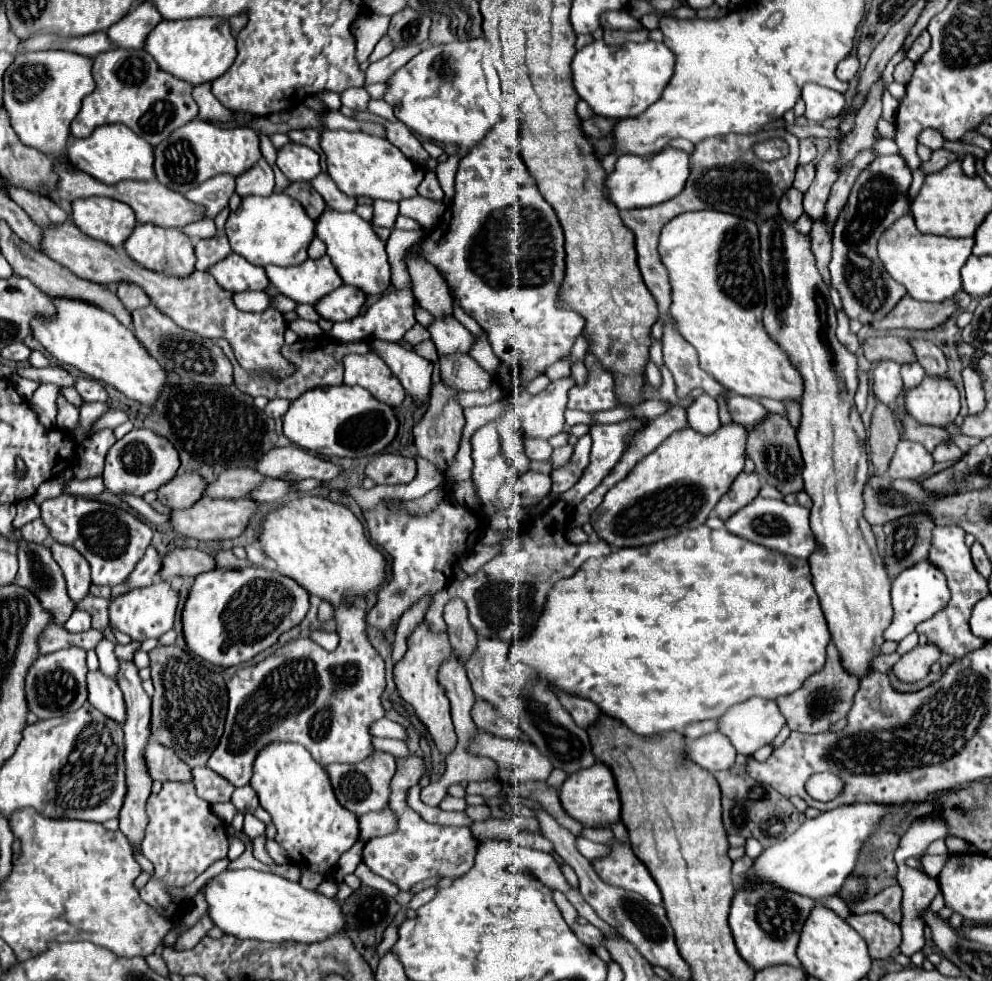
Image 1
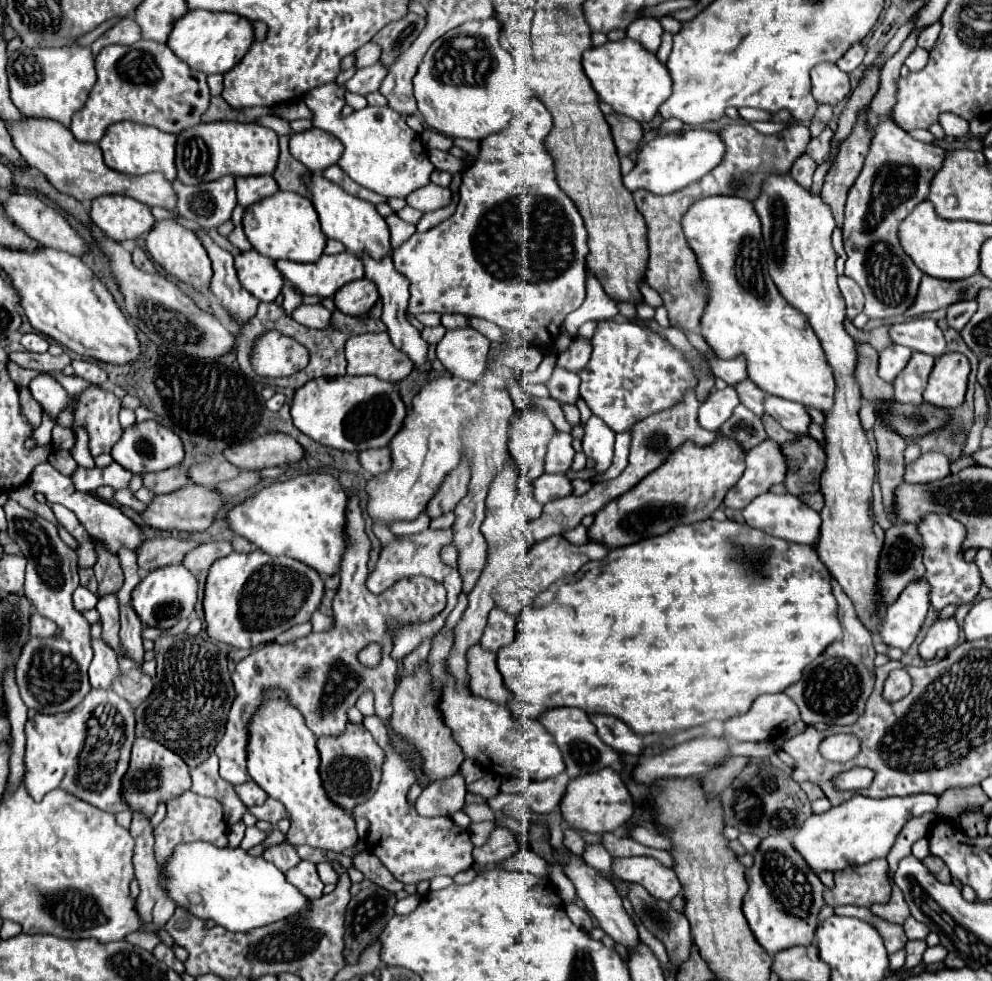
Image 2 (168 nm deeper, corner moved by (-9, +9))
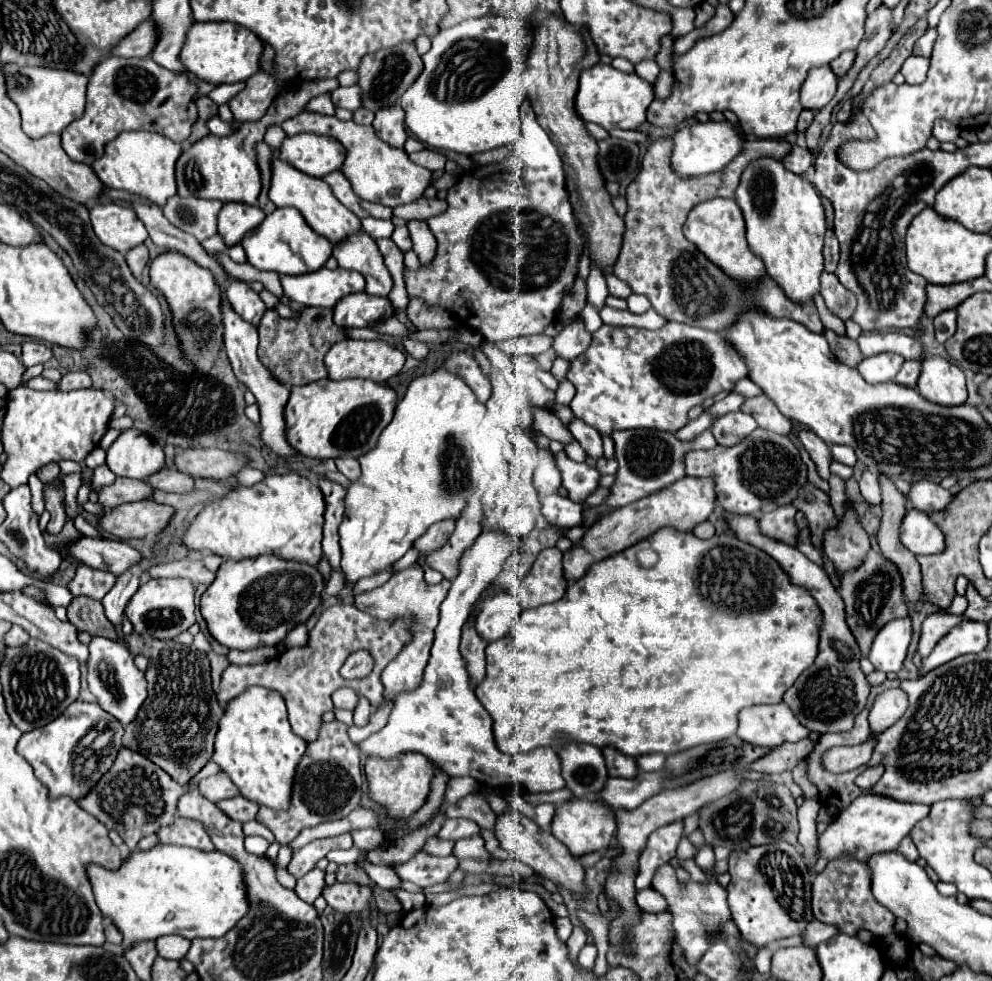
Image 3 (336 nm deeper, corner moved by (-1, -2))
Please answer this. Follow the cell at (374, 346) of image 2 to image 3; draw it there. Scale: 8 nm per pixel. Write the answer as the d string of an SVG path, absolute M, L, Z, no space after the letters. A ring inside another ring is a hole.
M347 338L347 340L335 342L329 348L323 362L333 380L369 378L375 382L387 382L391 376L395 376L403 368L405 354L397 346L393 346L385 340L351 340L351 338Z

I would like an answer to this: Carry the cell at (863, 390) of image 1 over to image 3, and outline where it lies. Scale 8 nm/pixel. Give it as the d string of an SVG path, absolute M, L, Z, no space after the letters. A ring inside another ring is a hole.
M835 444L831 447L831 453L835 461L853 467L857 462L857 457L853 448L847 445Z

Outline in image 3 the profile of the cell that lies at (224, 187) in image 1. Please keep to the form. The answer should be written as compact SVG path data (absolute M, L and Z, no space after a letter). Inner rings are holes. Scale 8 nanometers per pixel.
M173 196L163 206L163 214L173 226L181 228L187 234L193 234L201 242L209 236L215 236L217 214L221 206L221 202L211 202L203 198Z

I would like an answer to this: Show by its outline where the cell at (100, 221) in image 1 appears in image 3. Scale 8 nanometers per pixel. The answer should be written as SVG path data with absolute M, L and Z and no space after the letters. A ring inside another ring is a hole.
M113 202L93 204L91 224L101 242L119 250L121 254L143 244L149 236L143 222L135 218L135 212L131 208Z

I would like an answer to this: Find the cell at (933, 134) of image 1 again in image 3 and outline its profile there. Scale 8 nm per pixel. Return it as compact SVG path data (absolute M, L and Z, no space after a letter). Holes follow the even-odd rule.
M937 120L935 122L935 128L933 128L933 136L939 140L939 142L955 142L957 136L959 136L959 126L947 122L947 120Z

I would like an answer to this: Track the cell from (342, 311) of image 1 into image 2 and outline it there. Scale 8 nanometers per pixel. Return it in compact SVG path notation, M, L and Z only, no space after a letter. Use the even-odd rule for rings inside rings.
M367 277L355 283L347 283L347 287L341 287L333 297L335 307L351 317L367 313L375 305L377 299L379 299L379 291L375 283Z

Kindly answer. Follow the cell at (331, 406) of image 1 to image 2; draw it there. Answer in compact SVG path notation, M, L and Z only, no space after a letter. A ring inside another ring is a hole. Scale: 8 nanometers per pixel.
M319 377L295 391L291 403L291 417L295 427L319 441L321 445L341 451L365 451L373 447L387 447L401 431L407 409L395 391L393 383L377 377Z

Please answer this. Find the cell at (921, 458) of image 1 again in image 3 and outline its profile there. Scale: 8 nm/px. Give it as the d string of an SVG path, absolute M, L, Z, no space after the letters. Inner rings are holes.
M923 478L911 486L909 498L913 506L923 512L945 512L953 500L953 494L939 484Z

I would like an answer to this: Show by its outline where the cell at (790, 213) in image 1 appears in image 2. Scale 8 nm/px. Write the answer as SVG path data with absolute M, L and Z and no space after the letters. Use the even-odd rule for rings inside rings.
M803 155L803 157L799 157L799 161L795 163L795 167L791 169L791 177L793 177L801 187L809 189L809 187L811 187L811 177L813 177L815 169L817 169L815 161L813 161L809 155Z

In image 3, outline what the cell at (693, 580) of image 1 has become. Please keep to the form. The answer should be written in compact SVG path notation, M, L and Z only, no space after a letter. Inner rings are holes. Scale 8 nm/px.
M663 528L649 538L637 542L635 546L593 564L581 580L567 586L567 592L561 600L523 610L519 620L511 626L509 634L487 646L487 676L483 678L483 682L479 682L475 694L493 718L493 736L497 748L511 756L515 756L517 752L531 752L539 746L551 746L559 750L567 742L593 744L597 748L615 748L631 758L653 752L675 754L699 744L709 744L733 736L737 730L737 714L745 706L781 702L783 694L791 688L799 674L813 664L817 656L817 616L819 606L815 606L811 594L807 594L807 590L803 590L801 586L793 586L781 566L771 556L763 554L763 550L729 534L715 534L709 540L701 540L691 532Z

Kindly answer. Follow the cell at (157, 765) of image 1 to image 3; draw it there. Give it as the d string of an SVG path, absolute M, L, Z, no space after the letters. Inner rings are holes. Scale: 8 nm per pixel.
M121 748L109 772L91 788L89 794L79 798L79 806L115 830L129 850L135 850L141 838L155 834L159 828L173 824L177 800L185 790L159 766L143 758L139 752Z

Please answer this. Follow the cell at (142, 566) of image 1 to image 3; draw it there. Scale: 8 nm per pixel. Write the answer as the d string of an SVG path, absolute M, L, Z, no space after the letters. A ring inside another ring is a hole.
M95 636L89 642L89 660L87 660L87 684L91 694L97 698L97 704L111 714L113 718L117 718L121 722L121 726L127 726L129 722L135 720L141 704L147 698L147 682L141 670L137 670L137 666L133 664L133 656L127 652L127 648L115 640L109 638L101 638ZM99 668L113 668L113 678L115 678L115 686L105 686L101 680L101 672Z

